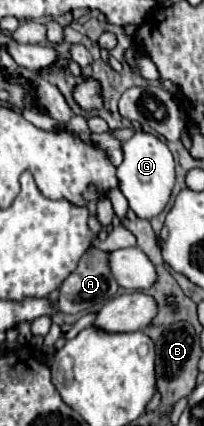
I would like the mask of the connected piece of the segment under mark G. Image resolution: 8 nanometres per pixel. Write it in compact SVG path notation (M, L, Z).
M135 132L135 136L123 144L123 154L125 154L125 160L117 168L119 190L127 198L129 210L133 210L137 218L151 220L151 218L159 216L169 202L171 190L175 184L173 156L159 138L155 138L153 134L147 134L147 132Z

